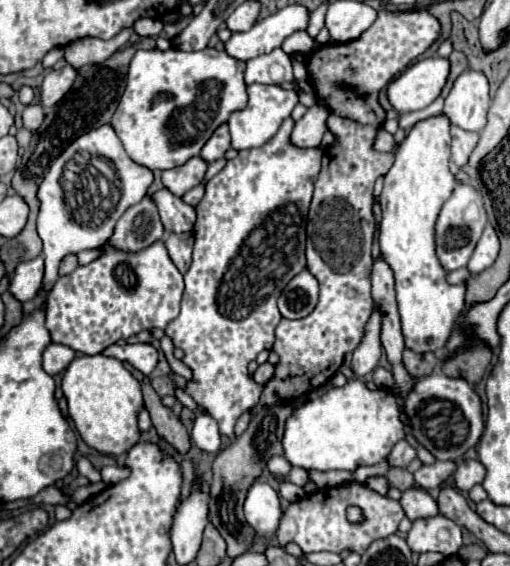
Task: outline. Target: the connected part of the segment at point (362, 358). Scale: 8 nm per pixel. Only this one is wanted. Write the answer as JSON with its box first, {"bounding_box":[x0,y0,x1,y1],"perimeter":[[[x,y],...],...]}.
{"bounding_box":[351,310,381,376],"perimeter":[[[377,310],[373,312],[373,318],[369,320],[365,338],[361,340],[361,346],[357,346],[357,350],[353,352],[353,360],[351,360],[351,370],[355,376],[367,376],[375,370],[379,356],[381,356],[381,322],[377,322]]]}

